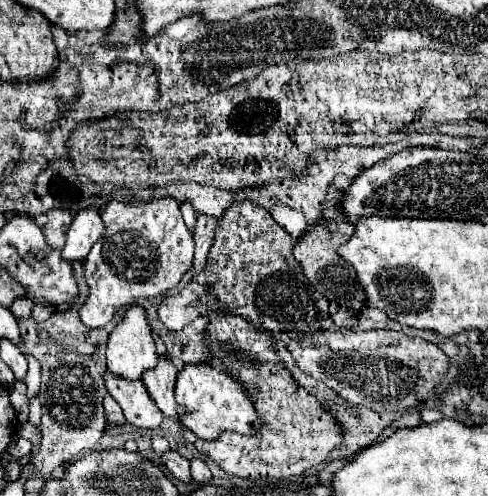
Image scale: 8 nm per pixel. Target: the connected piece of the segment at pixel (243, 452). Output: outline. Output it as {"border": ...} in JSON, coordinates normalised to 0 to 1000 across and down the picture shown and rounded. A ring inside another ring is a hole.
{"border":[[[443,627],[443,635],[426,647],[426,663],[418,667],[418,675],[430,675],[430,679],[418,679],[422,708],[426,708],[426,716],[434,712],[430,732],[439,740],[455,744],[459,752],[467,752],[484,772],[496,776],[496,784],[504,788],[504,796],[520,813],[520,825],[537,849],[537,861],[516,877],[488,877],[488,873],[463,869],[439,889],[406,885],[398,893],[406,913],[418,913],[439,933],[447,933],[467,958],[480,958],[480,962],[496,962],[496,966],[590,966],[590,962],[619,958],[623,950],[656,938],[660,929],[668,929],[676,909],[684,909],[689,901],[697,901],[705,893],[705,861],[689,845],[684,829],[664,825],[664,817],[643,796],[635,796],[623,780],[615,780],[607,772],[607,764],[598,760],[598,752],[570,724],[566,683],[557,679],[557,671],[533,667],[529,659],[520,659],[512,647],[504,647],[492,635]],[[512,776],[525,780],[529,792],[516,792]]]}

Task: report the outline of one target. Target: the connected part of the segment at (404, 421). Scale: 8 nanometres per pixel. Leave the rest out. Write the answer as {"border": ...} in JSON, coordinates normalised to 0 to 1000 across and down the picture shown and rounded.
{"border":[[[842,827],[824,837],[816,847],[805,853],[805,861],[826,865],[834,861],[850,861],[863,855],[861,831],[855,827]]]}

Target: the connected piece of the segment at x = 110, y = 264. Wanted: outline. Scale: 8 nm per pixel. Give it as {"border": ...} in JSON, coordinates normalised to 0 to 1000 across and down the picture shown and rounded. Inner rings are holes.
{"border":[[[266,397],[258,401],[225,401],[209,425],[209,442],[217,450],[217,466],[209,482],[197,486],[197,494],[184,502],[176,530],[172,530],[172,558],[184,579],[184,595],[164,619],[164,643],[176,659],[213,659],[234,631],[254,619],[287,607],[287,599],[324,599],[340,591],[344,583],[357,583],[373,554],[393,538],[398,518],[398,478],[385,466],[369,413],[357,397],[328,397],[307,405],[275,405]]]}

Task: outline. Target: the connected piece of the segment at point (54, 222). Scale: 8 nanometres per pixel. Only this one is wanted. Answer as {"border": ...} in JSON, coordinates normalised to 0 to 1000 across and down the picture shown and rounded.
{"border":[[[102,421],[98,425],[98,450],[90,454],[90,474],[102,498],[127,502],[139,454],[148,450],[148,429],[139,421]]]}

